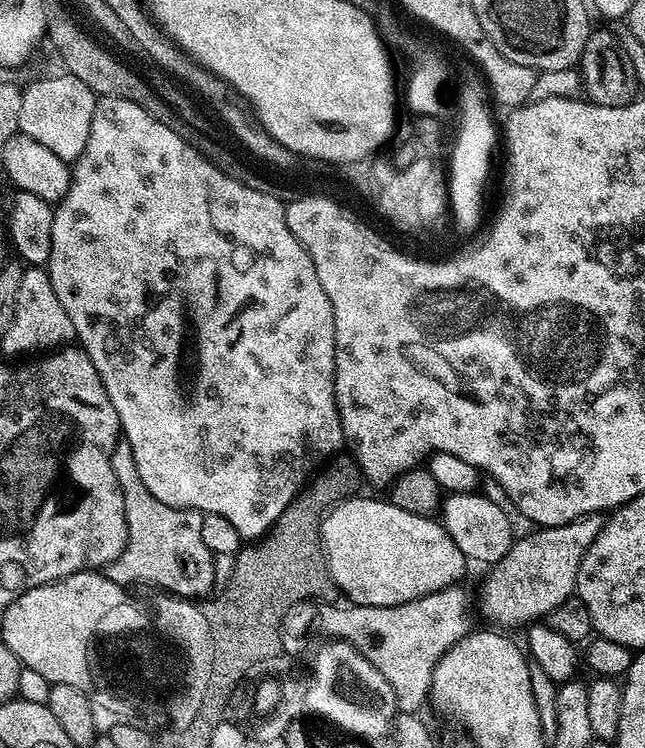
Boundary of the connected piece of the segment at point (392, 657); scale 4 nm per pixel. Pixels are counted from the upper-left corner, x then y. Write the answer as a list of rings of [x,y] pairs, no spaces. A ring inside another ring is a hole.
[[[460,586],[443,588],[434,594],[426,594],[417,600],[402,602],[398,606],[362,606],[349,603],[348,608],[338,608],[331,603],[321,603],[316,612],[316,620],[328,638],[351,643],[374,666],[381,671],[396,695],[396,705],[400,712],[419,713],[420,707],[430,700],[432,675],[446,650],[454,646],[470,631],[468,625],[468,596]]]

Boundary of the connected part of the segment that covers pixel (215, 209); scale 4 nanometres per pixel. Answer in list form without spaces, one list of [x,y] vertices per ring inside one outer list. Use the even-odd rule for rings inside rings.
[[[41,75],[37,79],[21,94],[19,131],[34,138],[34,142],[42,142],[42,146],[58,154],[58,158],[74,162],[71,165],[70,186],[54,208],[52,249],[46,271],[50,286],[54,286],[54,294],[58,294],[58,302],[62,302],[70,322],[74,322],[79,347],[83,348],[90,362],[94,362],[94,370],[98,370],[98,378],[102,378],[102,386],[106,386],[106,394],[110,394],[110,402],[114,402],[122,440],[134,454],[138,475],[146,490],[150,490],[158,502],[226,518],[226,522],[230,522],[230,526],[234,526],[245,541],[255,541],[268,532],[305,487],[306,481],[313,475],[312,464],[319,460],[327,461],[333,454],[339,453],[345,443],[334,390],[334,310],[330,298],[326,298],[326,290],[322,290],[322,282],[318,282],[314,262],[298,238],[290,234],[280,196],[254,190],[241,180],[235,180],[207,156],[182,142],[174,130],[150,118],[142,106],[126,102],[126,98],[101,96],[98,99],[82,78],[69,75],[64,78]]]

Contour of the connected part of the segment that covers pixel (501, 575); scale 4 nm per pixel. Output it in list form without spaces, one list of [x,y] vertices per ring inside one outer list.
[[[592,512],[589,516],[579,516],[557,528],[537,527],[528,537],[517,539],[509,552],[497,564],[491,565],[489,572],[492,573],[480,588],[480,612],[492,623],[489,625],[500,630],[523,629],[533,622],[543,621],[554,606],[562,606],[562,602],[573,599],[578,566],[582,566],[582,558],[602,530],[604,522],[605,517],[601,513]]]

